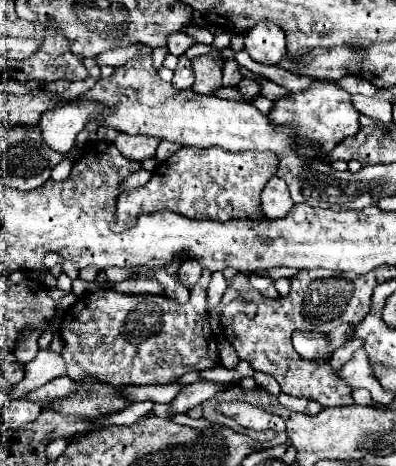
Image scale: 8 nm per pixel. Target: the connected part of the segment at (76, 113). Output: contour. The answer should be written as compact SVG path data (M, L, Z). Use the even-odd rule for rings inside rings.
M85 99L81 103L69 103L67 107L47 111L39 121L39 129L47 147L67 155L75 147L77 133L87 125L89 115L97 109L99 105L95 101Z

